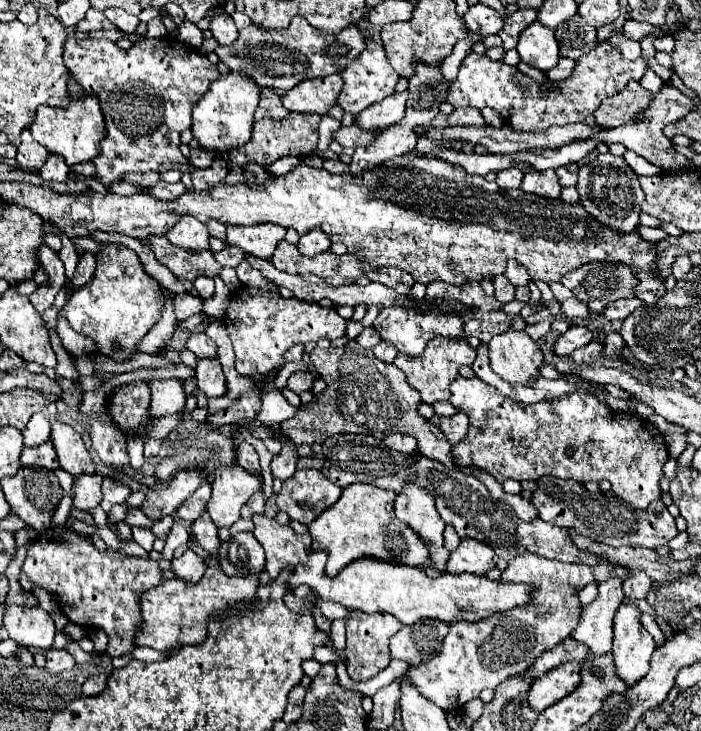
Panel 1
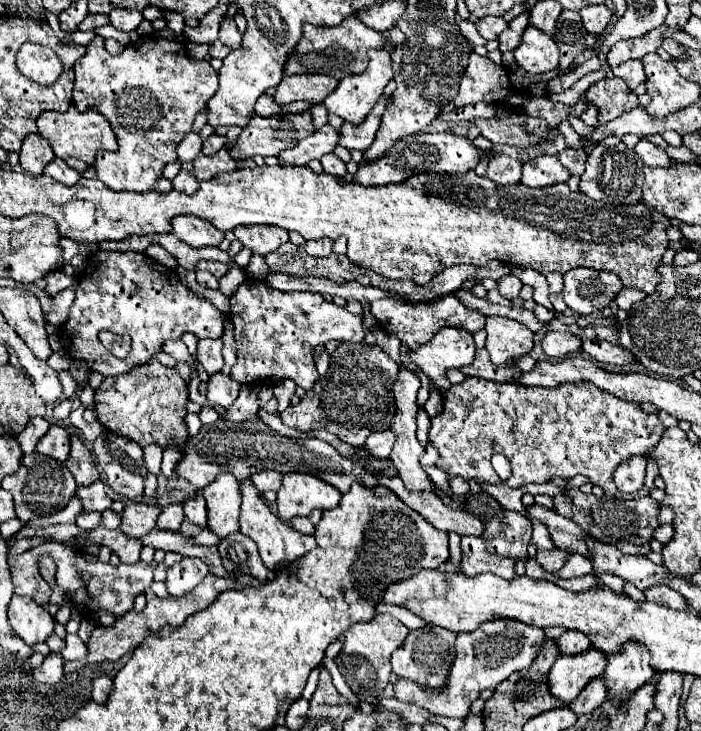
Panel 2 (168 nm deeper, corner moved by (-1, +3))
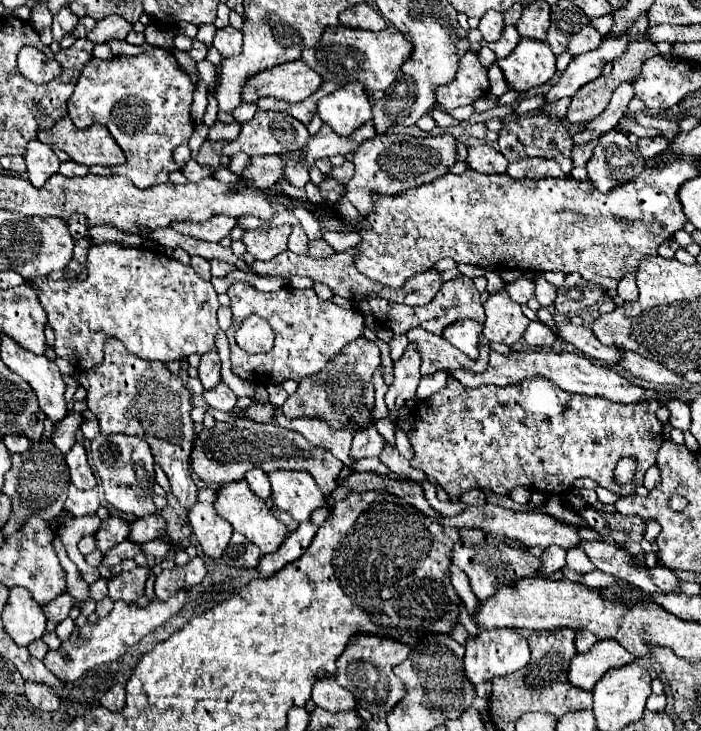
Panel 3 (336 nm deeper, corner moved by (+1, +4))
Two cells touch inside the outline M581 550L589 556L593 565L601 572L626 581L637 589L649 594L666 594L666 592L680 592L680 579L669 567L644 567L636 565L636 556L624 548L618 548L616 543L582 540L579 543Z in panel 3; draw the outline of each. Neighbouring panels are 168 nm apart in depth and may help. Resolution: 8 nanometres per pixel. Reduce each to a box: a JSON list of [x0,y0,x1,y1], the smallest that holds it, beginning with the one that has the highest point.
[[579,540,666,595],[647,565,680,592]]

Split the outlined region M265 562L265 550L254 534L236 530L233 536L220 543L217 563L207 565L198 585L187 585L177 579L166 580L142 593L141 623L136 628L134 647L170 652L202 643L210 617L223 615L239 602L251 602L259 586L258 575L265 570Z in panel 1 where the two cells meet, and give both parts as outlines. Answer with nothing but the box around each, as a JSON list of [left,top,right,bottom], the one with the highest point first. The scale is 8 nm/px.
[[217,530,265,575],[134,564,259,652]]

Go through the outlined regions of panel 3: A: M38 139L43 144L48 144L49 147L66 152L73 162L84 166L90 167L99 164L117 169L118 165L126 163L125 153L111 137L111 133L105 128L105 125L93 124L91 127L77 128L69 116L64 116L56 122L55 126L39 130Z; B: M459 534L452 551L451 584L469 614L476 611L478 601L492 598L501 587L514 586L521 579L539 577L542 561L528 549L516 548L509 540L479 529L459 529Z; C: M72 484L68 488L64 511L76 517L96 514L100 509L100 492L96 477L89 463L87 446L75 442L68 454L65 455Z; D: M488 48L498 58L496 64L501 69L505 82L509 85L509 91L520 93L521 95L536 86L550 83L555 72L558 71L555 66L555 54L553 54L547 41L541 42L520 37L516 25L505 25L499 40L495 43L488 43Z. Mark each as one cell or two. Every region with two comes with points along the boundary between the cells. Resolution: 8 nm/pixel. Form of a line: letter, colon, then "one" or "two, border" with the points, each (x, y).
A: one
B: two, border (452, 565), (456, 565), (467, 576), (472, 593), (477, 601)
C: two, border (72, 484), (79, 489), (96, 487)
D: two, border (520, 37), (512, 51), (504, 58), (498, 59)

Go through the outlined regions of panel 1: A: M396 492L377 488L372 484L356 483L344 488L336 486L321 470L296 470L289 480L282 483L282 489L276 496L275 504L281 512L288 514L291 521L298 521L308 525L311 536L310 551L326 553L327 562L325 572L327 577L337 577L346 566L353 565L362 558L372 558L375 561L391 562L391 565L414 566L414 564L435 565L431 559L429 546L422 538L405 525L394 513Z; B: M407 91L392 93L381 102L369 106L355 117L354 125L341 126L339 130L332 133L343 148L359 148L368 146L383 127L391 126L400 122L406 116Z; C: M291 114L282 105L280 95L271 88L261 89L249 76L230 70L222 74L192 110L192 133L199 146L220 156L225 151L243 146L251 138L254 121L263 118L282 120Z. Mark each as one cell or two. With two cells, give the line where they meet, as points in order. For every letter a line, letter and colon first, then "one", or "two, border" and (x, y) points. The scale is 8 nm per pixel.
A: two, border (343, 488), (337, 500), (324, 509), (308, 525)
B: two, border (354, 125), (356, 124), (368, 132), (378, 131)
C: two, border (261, 89), (259, 100), (253, 113), (255, 120)

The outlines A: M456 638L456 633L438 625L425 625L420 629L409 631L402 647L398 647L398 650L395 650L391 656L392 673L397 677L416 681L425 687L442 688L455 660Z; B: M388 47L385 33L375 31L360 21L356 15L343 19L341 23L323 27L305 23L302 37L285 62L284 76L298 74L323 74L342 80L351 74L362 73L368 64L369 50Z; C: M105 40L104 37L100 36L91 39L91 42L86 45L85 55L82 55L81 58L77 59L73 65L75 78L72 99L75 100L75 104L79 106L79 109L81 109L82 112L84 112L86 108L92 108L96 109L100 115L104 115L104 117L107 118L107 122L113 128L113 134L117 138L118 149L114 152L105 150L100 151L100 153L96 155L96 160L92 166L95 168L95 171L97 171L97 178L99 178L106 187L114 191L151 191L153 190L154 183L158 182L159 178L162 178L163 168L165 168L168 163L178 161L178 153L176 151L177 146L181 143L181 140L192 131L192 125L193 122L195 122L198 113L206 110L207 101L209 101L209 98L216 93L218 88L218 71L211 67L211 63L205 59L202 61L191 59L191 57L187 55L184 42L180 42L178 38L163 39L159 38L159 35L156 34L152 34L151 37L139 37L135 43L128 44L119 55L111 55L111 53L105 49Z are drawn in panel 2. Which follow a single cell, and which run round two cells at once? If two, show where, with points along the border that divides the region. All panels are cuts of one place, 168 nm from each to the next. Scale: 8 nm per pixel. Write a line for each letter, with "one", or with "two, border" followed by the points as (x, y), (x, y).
A: one
B: one
C: one

